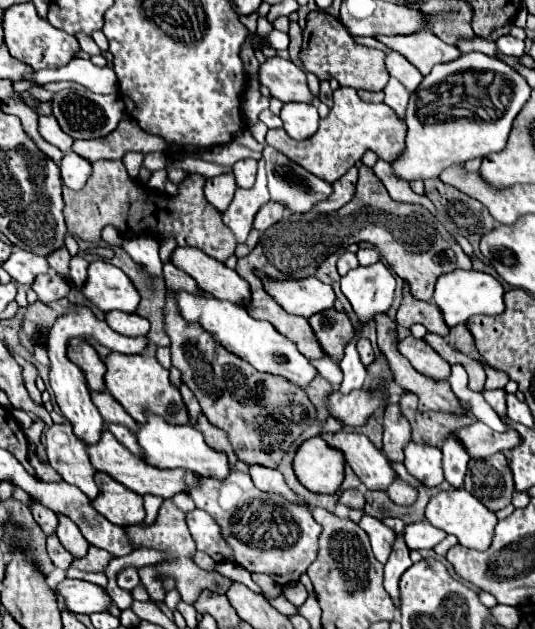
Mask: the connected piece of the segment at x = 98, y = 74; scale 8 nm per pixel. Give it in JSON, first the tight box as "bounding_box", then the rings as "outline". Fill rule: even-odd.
{"bounding_box":[27,58,117,94],"outline":[[[73,58],[73,62],[69,62],[67,66],[59,68],[59,70],[39,70],[39,72],[31,72],[27,78],[27,82],[33,84],[47,84],[47,82],[57,82],[57,80],[71,80],[77,82],[81,86],[85,86],[91,92],[97,94],[113,94],[117,92],[117,78],[115,72],[109,66],[95,66],[90,59]]]}

